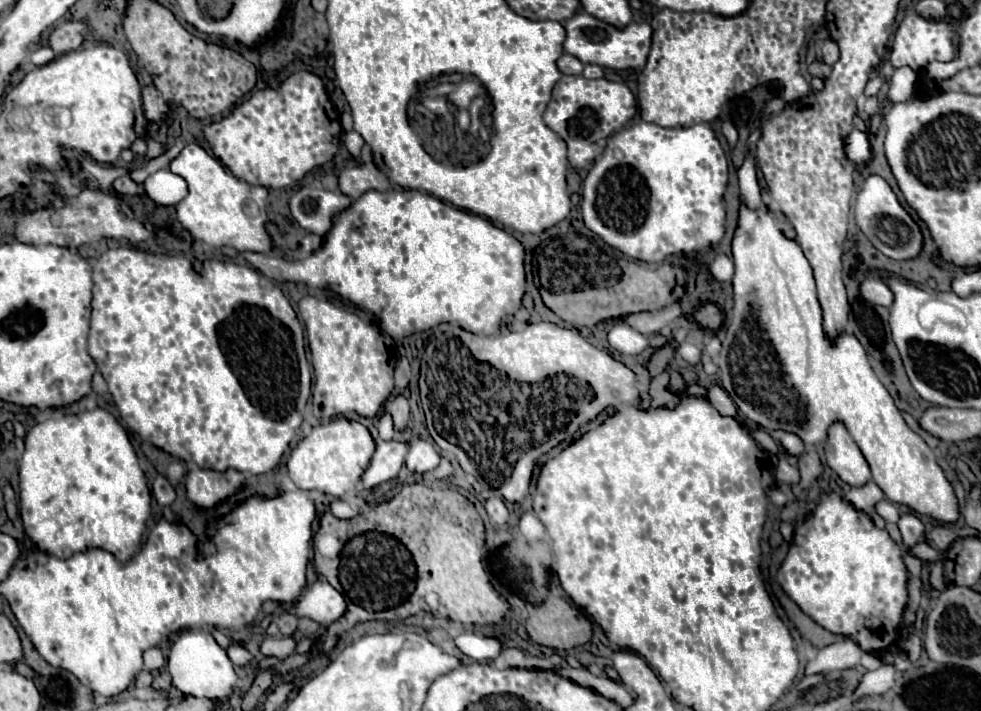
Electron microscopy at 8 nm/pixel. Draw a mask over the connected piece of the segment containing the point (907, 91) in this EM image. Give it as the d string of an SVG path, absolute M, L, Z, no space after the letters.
M907 66L897 68L890 80L889 100L891 100L891 105L910 99L915 82L917 82L917 74L911 68Z

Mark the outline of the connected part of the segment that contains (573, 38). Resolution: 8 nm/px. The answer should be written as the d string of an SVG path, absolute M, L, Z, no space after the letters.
M577 12L573 18L565 22L565 52L571 56L577 56L583 64L597 64L603 68L623 70L623 68L635 68L641 70L647 62L649 50L651 50L651 26L649 24L635 24L631 22L629 28L617 30L611 24L605 24L597 18L593 18L587 12Z

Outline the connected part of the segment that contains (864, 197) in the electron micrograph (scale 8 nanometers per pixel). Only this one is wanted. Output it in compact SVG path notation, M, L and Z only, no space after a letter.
M869 176L863 182L863 188L857 194L857 202L855 202L855 220L863 230L863 234L873 242L873 246L893 260L917 258L923 250L923 234L919 230L919 224L899 204L891 186L879 176Z

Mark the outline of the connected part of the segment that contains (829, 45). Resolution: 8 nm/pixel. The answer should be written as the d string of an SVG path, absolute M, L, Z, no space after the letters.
M825 40L825 44L823 44L821 50L823 50L823 62L825 64L833 66L839 60L839 48L837 48L837 44L833 40Z

